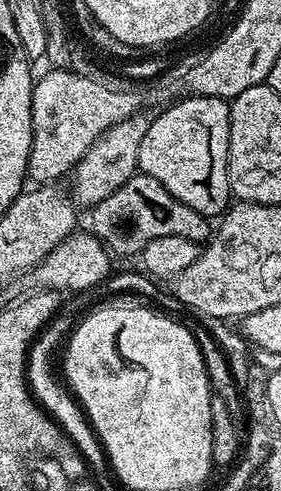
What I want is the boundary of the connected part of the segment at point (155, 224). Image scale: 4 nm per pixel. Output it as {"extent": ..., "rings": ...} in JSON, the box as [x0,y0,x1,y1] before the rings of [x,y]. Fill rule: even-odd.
{"extent":[90,174,214,256],"rings":[[[137,174],[131,176],[125,184],[118,186],[110,198],[102,198],[91,209],[92,225],[90,231],[107,247],[109,253],[120,256],[132,256],[143,253],[145,246],[154,238],[177,236],[187,240],[204,242],[211,237],[214,228],[209,217],[190,210],[186,202],[180,202],[154,178]],[[117,252],[117,253],[116,253]]]}

